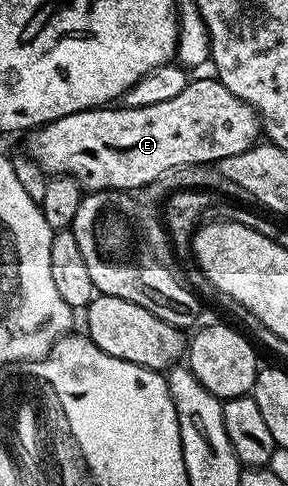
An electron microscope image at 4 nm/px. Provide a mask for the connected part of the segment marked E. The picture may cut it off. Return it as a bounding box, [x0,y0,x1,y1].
[24,79,262,193]

